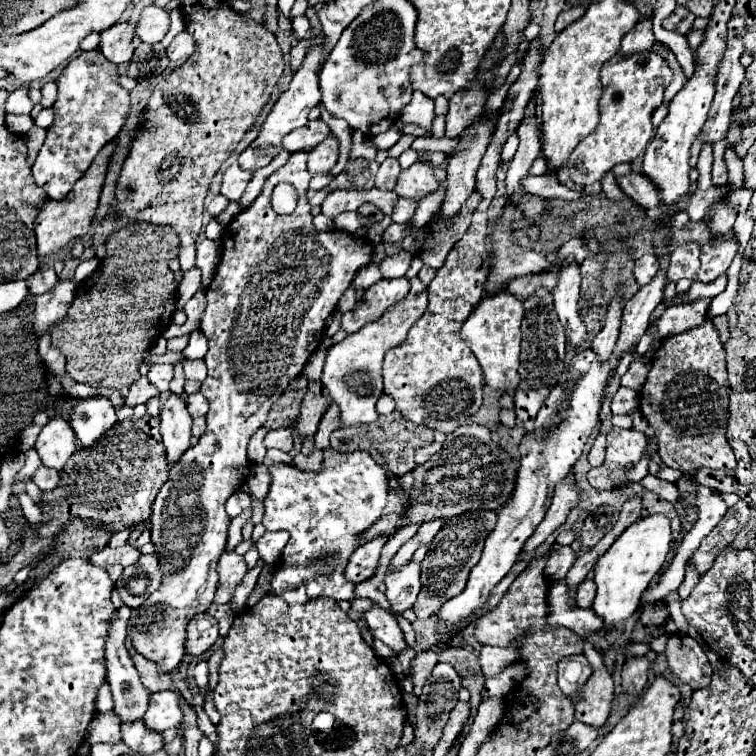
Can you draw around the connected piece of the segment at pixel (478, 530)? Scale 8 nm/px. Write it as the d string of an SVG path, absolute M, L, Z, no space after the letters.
M469 510L447 520L441 526L439 534L429 544L429 552L425 560L421 562L421 592L417 596L417 602L413 604L417 618L425 620L433 616L443 602L463 592L469 572L479 562L487 534L491 534L495 522L497 522L497 514L493 510Z

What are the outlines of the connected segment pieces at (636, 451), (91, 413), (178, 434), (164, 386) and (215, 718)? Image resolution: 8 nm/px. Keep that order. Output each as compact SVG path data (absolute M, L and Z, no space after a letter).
M611 428L607 434L605 462L599 468L591 468L587 480L597 490L615 492L625 486L629 470L645 454L647 436L633 428Z
M87 398L69 414L69 424L75 430L83 446L93 446L103 438L117 422L115 408L107 398Z
M169 394L161 410L161 438L167 448L167 460L177 462L191 444L191 414L181 396Z
M153 364L149 366L149 372L147 372L147 380L157 386L161 392L169 390L169 382L173 378L173 366L171 364Z
M209 688L203 710L205 710L205 714L209 716L209 720L211 720L213 724L217 724L217 722L219 722L219 714L217 714L217 710L215 710L215 704L213 704L213 694L215 694L215 692L213 692L213 688Z

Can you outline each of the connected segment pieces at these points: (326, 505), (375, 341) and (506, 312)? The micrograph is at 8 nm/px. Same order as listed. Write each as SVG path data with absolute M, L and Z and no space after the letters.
M323 450L323 470L321 472L301 472L293 464L273 464L269 466L271 484L265 498L265 514L261 524L267 530L287 530L289 542L283 548L281 562L277 566L277 572L273 574L273 594L281 596L289 604L303 604L311 600L313 596L307 594L307 584L317 578L335 578L341 576L341 594L335 594L335 598L341 600L353 600L353 582L347 582L343 578L343 570L347 566L347 558L353 554L353 550L359 546L357 536L367 530L381 514L387 504L387 478L385 470L373 460L369 452L351 452L351 454L339 454L337 450Z
M411 278L409 294L387 308L377 320L367 322L355 334L349 334L343 342L327 348L327 362L323 370L323 386L329 390L333 402L339 406L339 428L349 428L355 424L371 424L379 418L375 410L377 398L383 390L381 364L383 356L391 346L397 346L407 336L409 328L419 320L427 308L427 286L419 278Z
M503 290L503 294L491 294L491 298L483 298L479 308L471 312L467 322L463 324L463 340L471 346L475 358L481 364L485 384L493 390L511 392L521 384L519 378L519 354L521 354L521 320L523 320L523 304L513 294Z

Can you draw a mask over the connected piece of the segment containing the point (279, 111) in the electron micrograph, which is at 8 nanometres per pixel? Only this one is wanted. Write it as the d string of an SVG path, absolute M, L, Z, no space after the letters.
M317 46L313 48L313 52L307 54L307 58L303 60L301 68L295 72L289 88L279 96L279 100L275 102L275 106L271 108L271 112L267 114L261 130L259 130L259 136L237 156L237 162L239 162L239 168L243 170L257 170L257 168L263 168L267 166L279 152L281 152L281 138L285 134L289 134L291 130L295 128L301 128L307 124L307 114L311 108L315 108L321 100L321 94L319 94L319 82L317 82L317 74L321 70L321 62L325 60L325 52L323 52L323 46Z

